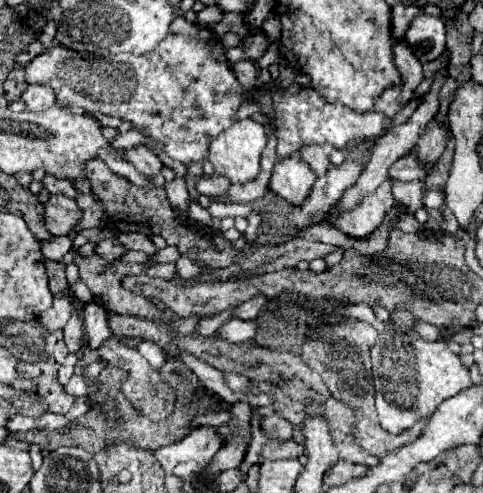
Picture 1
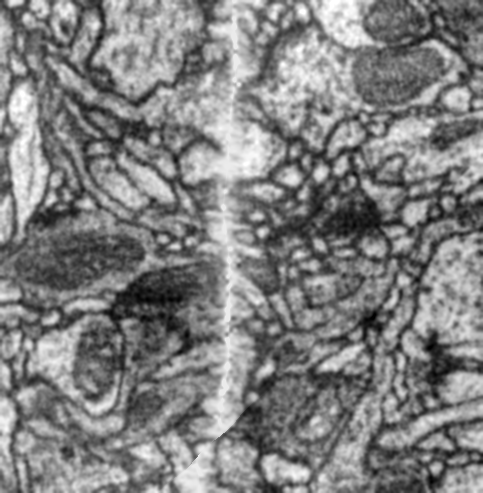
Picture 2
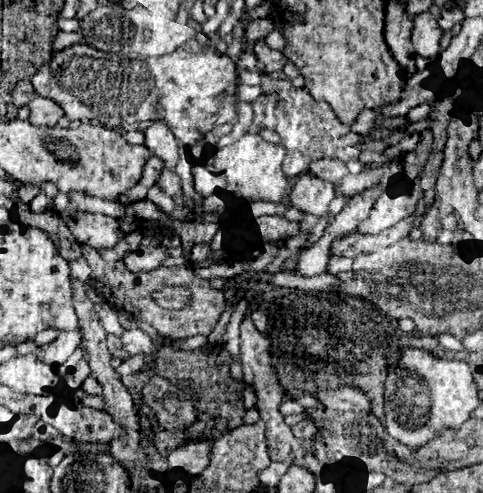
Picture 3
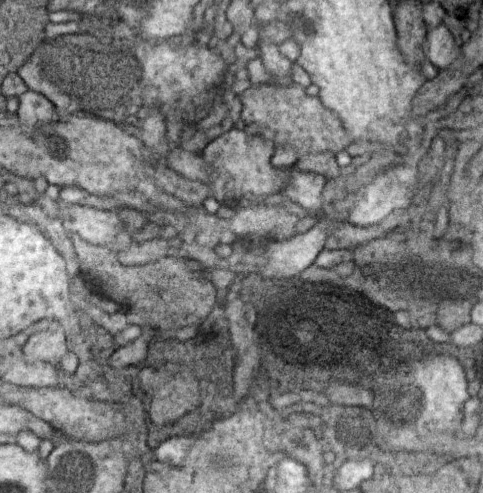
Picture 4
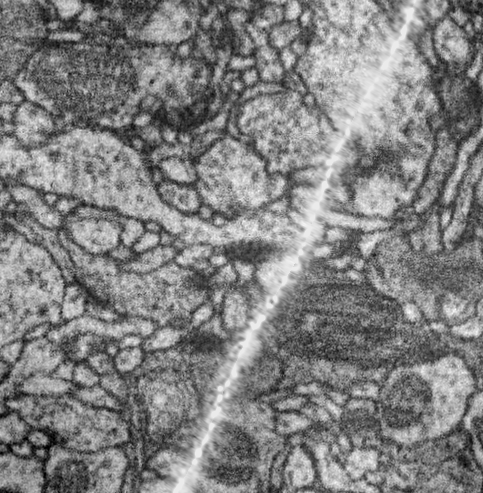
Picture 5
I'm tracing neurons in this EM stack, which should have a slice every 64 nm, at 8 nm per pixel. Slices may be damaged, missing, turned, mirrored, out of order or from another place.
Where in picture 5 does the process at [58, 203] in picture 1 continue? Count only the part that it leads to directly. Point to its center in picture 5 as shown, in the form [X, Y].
[96, 238]

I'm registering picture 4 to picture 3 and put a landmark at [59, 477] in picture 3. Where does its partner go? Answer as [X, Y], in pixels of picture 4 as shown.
[49, 469]

